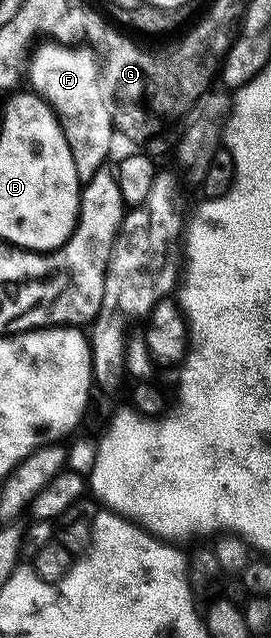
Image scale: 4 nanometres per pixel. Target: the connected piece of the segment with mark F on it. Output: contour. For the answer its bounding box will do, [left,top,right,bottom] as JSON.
[28,41,114,183]

